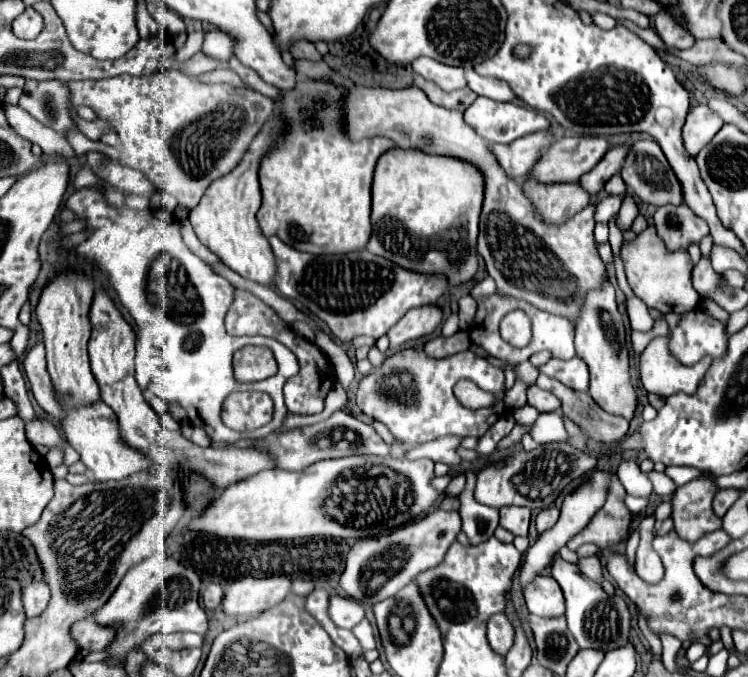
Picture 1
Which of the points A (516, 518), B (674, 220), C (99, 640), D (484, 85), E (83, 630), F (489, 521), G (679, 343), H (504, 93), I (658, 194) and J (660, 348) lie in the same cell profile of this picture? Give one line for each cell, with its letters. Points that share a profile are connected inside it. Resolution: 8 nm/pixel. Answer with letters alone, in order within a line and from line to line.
A
B
C E
D H
F
G
I
J

